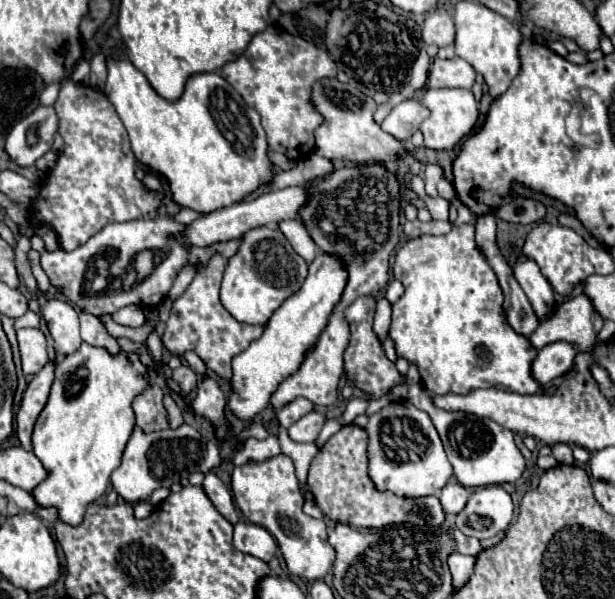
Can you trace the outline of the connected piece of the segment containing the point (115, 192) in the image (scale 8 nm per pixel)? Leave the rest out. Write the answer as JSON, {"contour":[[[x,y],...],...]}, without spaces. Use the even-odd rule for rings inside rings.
{"contour":[[[66,81],[60,87],[54,109],[60,121],[58,133],[66,147],[38,193],[34,219],[56,231],[60,247],[72,251],[108,223],[126,223],[154,215],[160,199],[144,191],[136,179],[136,159],[130,149],[128,133],[108,97],[88,85]]]}

